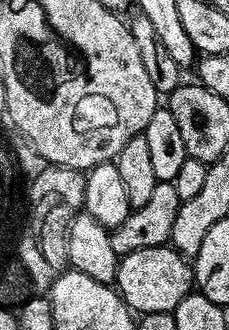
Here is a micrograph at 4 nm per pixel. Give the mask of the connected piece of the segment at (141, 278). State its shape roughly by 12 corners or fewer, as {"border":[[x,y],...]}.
{"border":[[168,244],[120,257],[133,313],[175,313],[194,268]]}

